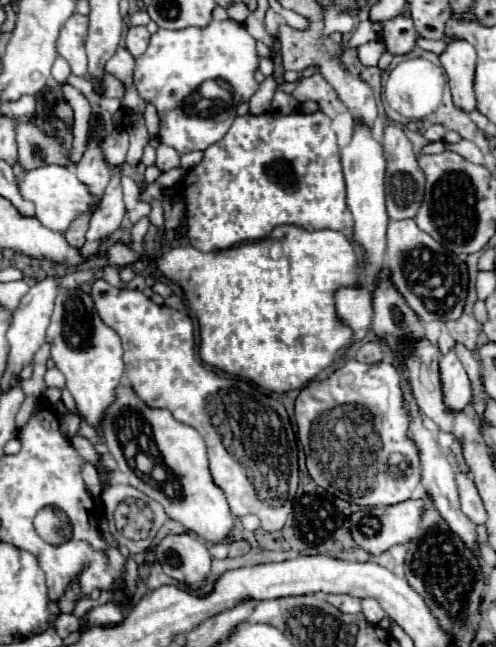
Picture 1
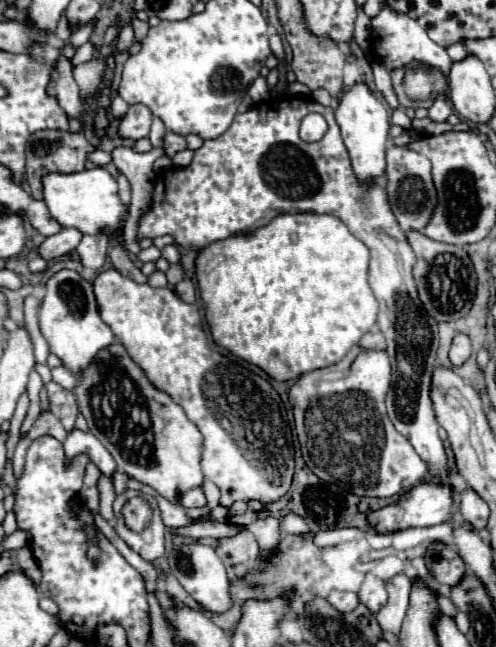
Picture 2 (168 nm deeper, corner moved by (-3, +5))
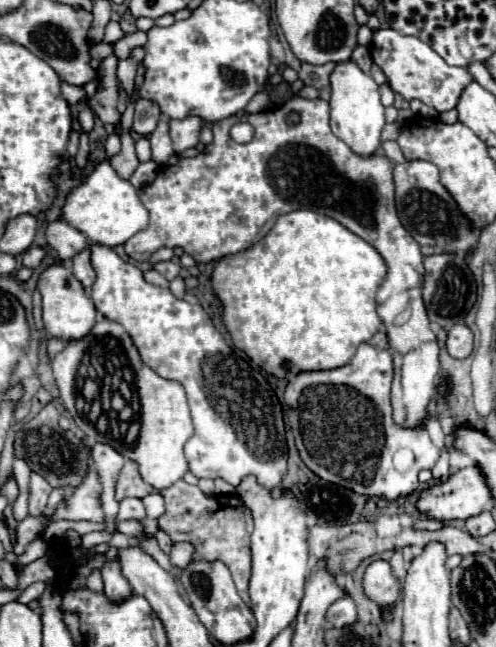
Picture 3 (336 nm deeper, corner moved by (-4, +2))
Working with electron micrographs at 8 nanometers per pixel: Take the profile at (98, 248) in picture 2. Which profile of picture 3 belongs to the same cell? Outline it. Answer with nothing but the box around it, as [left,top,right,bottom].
[73,250,95,288]

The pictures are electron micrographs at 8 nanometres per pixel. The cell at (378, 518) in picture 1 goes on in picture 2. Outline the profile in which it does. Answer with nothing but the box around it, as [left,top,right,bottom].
[366,483,458,533]

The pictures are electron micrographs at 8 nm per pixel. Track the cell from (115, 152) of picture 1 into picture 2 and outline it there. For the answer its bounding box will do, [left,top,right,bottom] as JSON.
[118,105,152,141]

